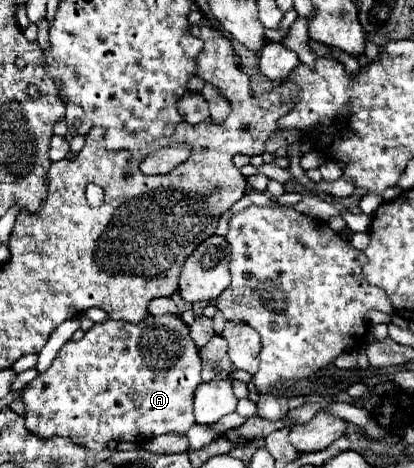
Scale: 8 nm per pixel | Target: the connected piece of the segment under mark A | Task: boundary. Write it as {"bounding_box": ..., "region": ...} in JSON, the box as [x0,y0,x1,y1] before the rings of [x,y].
{"bounding_box":[20,316,202,452],"region":[[[148,316],[138,324],[106,320],[102,324],[94,324],[82,340],[66,342],[52,366],[22,390],[20,400],[26,406],[24,424],[42,440],[66,436],[92,452],[104,450],[108,442],[140,444],[168,432],[184,434],[194,424],[192,398],[198,382],[202,382],[198,348],[194,346],[188,326],[180,316]]]}

